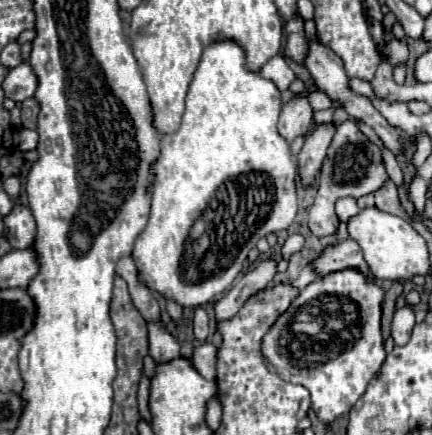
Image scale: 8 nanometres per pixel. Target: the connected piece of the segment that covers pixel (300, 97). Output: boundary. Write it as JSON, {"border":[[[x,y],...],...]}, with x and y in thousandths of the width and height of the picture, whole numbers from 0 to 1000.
{"border":[[[713,198],[704,211],[685,216],[676,230],[667,230],[653,244],[653,262],[644,276],[644,303],[667,326],[676,326],[690,313],[704,313],[718,299],[722,276],[727,276],[727,253],[713,234],[713,216],[722,216],[731,207],[736,207],[731,198]]]}

